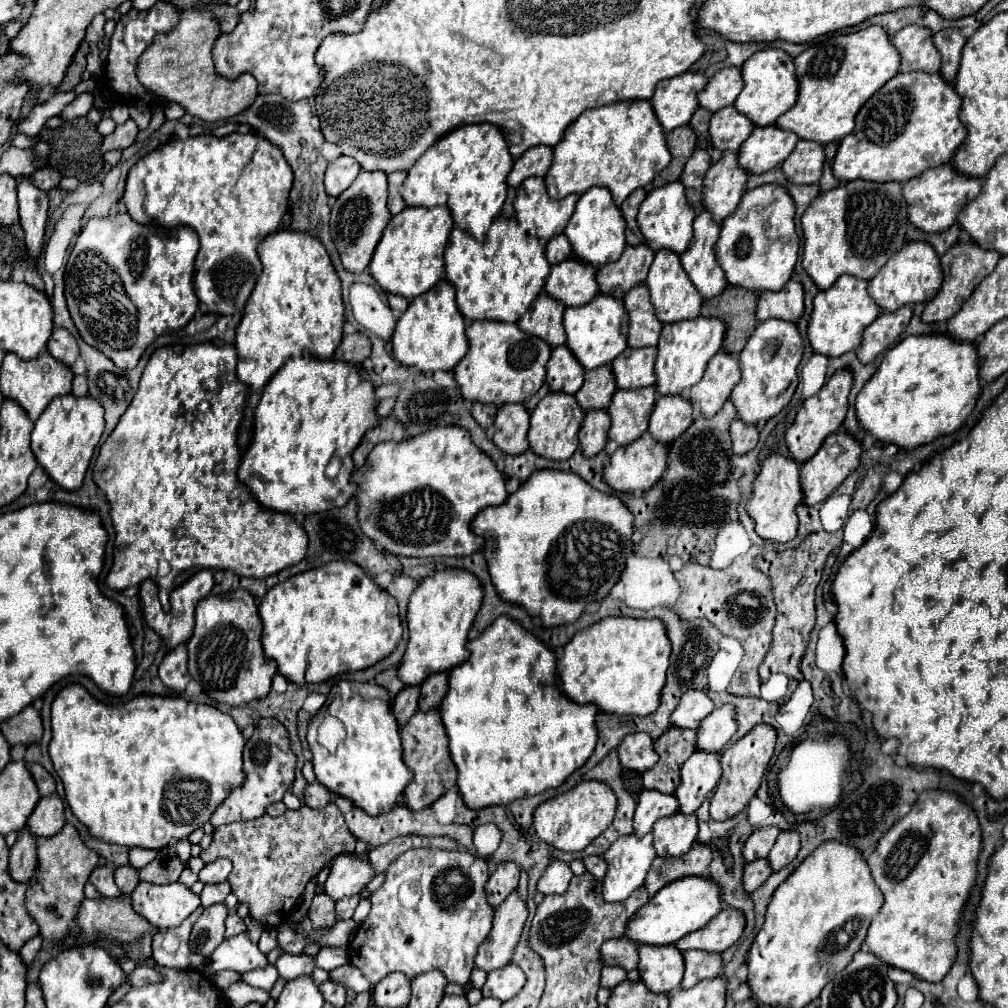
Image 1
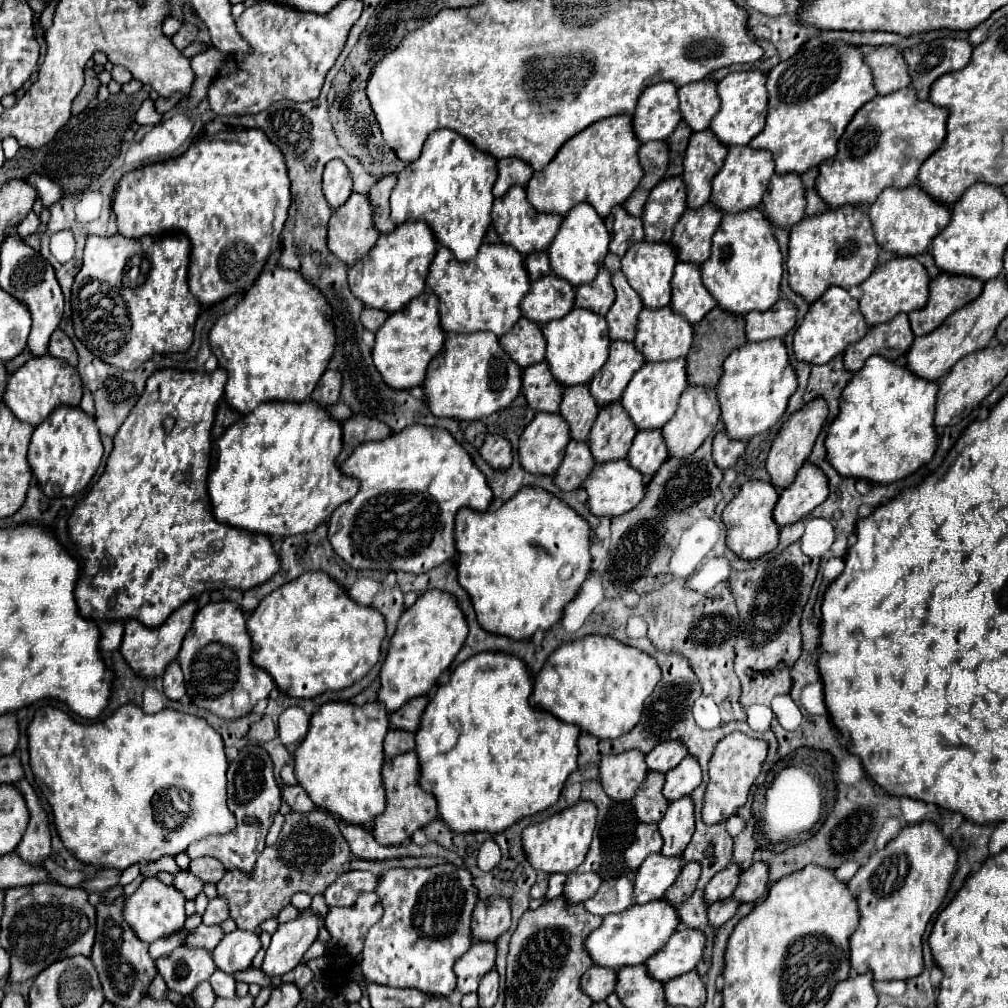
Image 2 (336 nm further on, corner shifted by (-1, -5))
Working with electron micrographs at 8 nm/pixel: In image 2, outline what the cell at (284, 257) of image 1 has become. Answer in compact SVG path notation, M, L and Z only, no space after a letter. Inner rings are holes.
M279 265L271 271L263 271L237 307L223 315L209 333L211 351L219 359L219 367L227 369L229 375L225 385L225 399L229 405L245 415L265 401L309 399L335 349L335 327L329 321L329 309L327 299L319 293L319 289L315 289L315 285L307 285L303 273L295 273L293 269L283 269Z

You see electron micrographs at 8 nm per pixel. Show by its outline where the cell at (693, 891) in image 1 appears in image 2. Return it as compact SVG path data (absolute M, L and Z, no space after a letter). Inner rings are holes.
M651 901L647 905L631 905L629 909L615 913L615 915L605 915L601 927L597 927L587 939L585 947L591 955L591 959L601 965L601 967L611 967L619 969L625 965L639 965L645 963L651 953L657 953L659 949L665 947L669 937L679 925L679 913L669 901Z

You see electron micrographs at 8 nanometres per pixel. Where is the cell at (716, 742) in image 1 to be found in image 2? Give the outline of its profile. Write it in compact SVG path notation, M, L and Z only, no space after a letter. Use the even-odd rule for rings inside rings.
M687 755L675 769L671 769L671 773L665 773L663 795L669 801L675 801L683 795L689 795L695 787L699 787L699 783L701 783L699 761L695 761L691 755Z

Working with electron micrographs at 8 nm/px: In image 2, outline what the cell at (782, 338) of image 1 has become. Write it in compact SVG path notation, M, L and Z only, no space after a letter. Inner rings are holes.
M781 339L745 343L725 361L723 379L717 385L721 419L731 439L749 441L751 437L771 429L785 413L789 397L797 389L797 373L789 363L787 347Z

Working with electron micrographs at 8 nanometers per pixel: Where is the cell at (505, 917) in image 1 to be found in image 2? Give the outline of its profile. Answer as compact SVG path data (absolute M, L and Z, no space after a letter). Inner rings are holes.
M475 941L469 951L457 959L455 975L457 975L457 989L465 995L477 991L481 977L495 967L495 943L493 941Z

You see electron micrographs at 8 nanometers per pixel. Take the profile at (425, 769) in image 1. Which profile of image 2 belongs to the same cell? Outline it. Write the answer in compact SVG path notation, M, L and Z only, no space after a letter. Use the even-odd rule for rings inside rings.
M401 753L399 757L387 759L383 765L383 783L387 791L387 809L375 819L375 839L383 845L397 845L411 839L415 829L425 827L439 817L437 799L433 793L427 793L419 785L419 759L417 753Z

